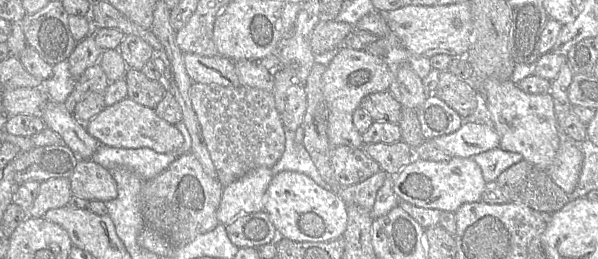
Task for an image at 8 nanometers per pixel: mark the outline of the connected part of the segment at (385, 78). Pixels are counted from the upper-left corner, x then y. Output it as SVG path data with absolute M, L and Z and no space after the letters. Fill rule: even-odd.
M342 48L327 66L322 78L322 90L328 108L327 135L332 147L362 148L361 133L355 128L352 116L362 98L368 94L388 91L390 71L386 62L365 50Z

